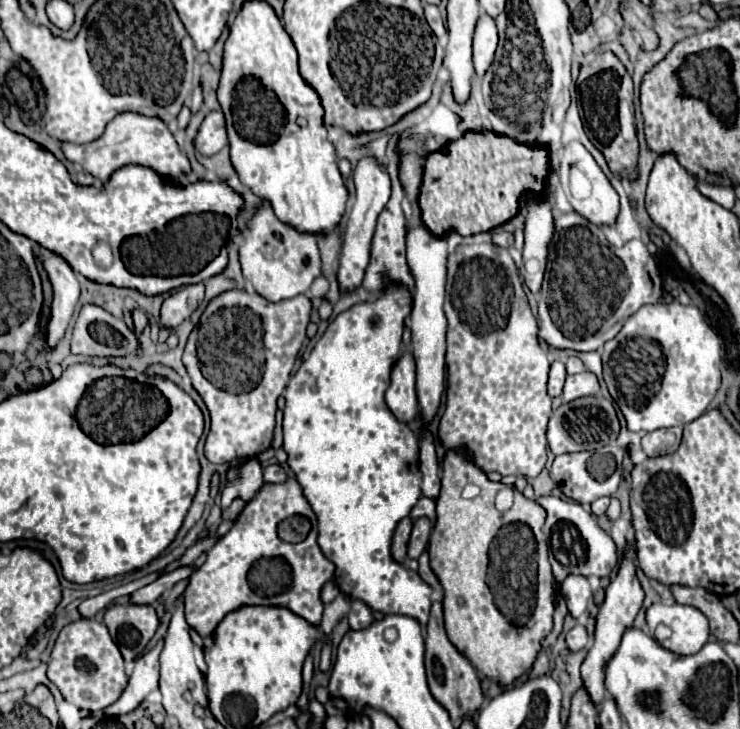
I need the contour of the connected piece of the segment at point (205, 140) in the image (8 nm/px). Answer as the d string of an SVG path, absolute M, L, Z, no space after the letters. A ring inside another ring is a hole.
M209 112L197 132L195 138L195 146L201 154L205 156L213 156L217 154L223 146L227 144L227 130L225 130L225 122L223 122L223 112Z

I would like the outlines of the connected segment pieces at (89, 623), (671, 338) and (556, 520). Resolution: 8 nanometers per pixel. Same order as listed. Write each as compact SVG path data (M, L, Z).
M85 618L67 624L59 632L51 650L47 678L59 688L65 702L91 712L111 706L127 686L127 676L123 672L123 656L117 644L111 640L107 626L103 622Z
M673 300L671 304L651 304L651 306L643 306L639 308L627 322L625 326L621 328L621 332L609 340L605 346L603 346L603 380L607 384L607 390L609 394L613 396L613 400L617 402L617 406L621 408L625 420L627 420L627 428L633 430L633 432L653 432L653 430L659 430L659 428L669 428L669 426L685 426L689 422L693 422L695 418L699 418L705 408L709 406L709 402L713 400L715 392L719 390L719 384L721 384L721 372L719 372L719 362L721 362L721 340L719 336L711 330L711 326L703 320L701 312L697 310L697 306L683 306L679 304L677 300Z
M537 496L535 502L547 510L547 522L543 530L547 532L549 562L557 582L563 582L569 574L581 576L595 574L599 578L611 574L611 570L617 566L617 546L613 538L603 528L599 528L595 514L587 512L577 502L567 502L557 496Z

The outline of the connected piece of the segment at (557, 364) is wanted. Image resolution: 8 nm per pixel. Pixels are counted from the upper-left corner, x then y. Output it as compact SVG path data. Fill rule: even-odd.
M553 360L551 362L551 370L549 370L549 396L561 396L565 384L565 364L561 360Z

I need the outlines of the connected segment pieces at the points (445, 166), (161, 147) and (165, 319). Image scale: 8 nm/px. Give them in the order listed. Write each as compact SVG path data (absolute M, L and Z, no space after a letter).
M467 132L463 138L449 142L447 154L431 152L427 156L419 194L419 206L421 214L425 216L425 226L437 236L443 236L451 228L459 230L461 236L487 232L517 214L519 196L523 192L541 194L547 176L549 176L549 154L543 146L517 144L513 138L499 136L493 132Z
M119 114L115 116L107 128L105 134L89 144L61 144L65 158L79 164L85 172L89 172L91 176L99 178L103 184L111 178L111 174L127 164L139 164L139 166L147 166L151 170L155 170L161 176L169 176L169 178L179 178L183 174L187 174L191 170L187 156L179 150L173 134L169 132L167 124L159 118L149 118L149 116L141 116L141 114Z
M189 284L175 290L165 302L161 304L161 326L163 328L177 328L183 320L191 316L191 312L203 300L203 284Z

